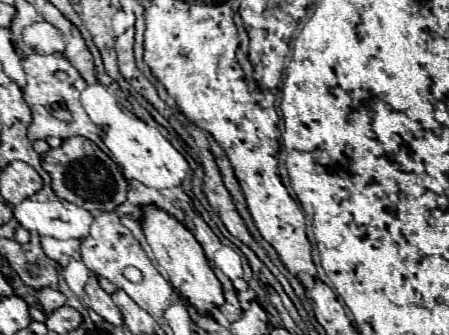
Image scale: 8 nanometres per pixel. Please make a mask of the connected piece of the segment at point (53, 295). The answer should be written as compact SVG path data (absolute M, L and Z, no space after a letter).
M46 287L46 289L42 289L42 291L38 293L38 301L40 301L44 313L50 315L54 309L58 309L58 307L62 307L62 305L66 303L66 297L64 297L60 291Z

